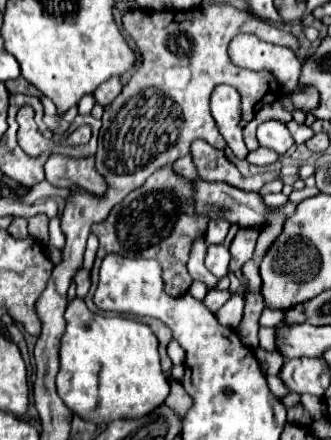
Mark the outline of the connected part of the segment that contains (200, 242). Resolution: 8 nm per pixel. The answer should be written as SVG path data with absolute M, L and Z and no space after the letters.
M196 238L194 246L192 246L192 252L190 252L190 260L188 260L188 272L192 278L196 280L202 280L208 290L214 290L216 284L218 284L218 278L212 276L212 272L204 266L204 254L206 254L206 242L204 238Z

